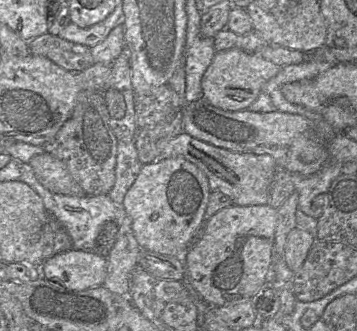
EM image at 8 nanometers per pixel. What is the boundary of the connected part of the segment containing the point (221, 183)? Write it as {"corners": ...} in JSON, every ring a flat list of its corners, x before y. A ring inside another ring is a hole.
{"corners":[[186,133,172,138,158,155,158,160,184,157,207,177,211,192,221,192,238,206,267,205,276,173,276,162,270,155,238,153,197,140]]}

